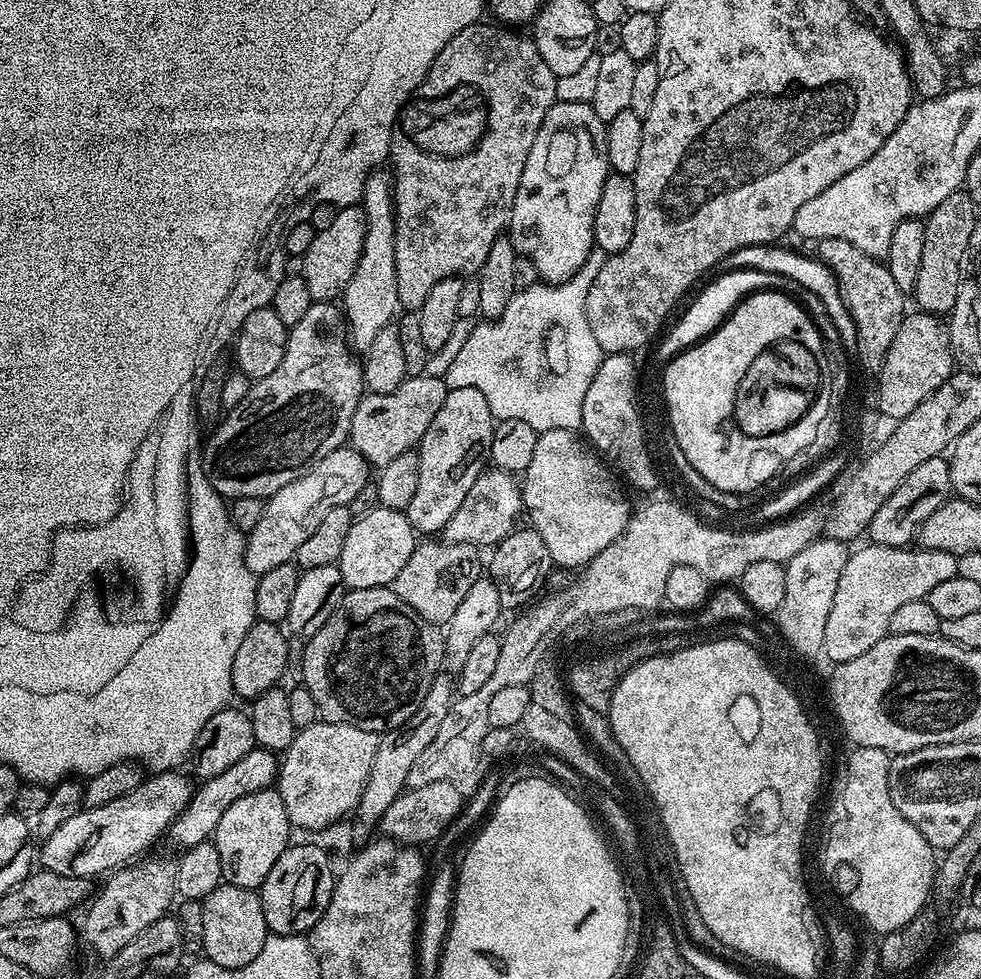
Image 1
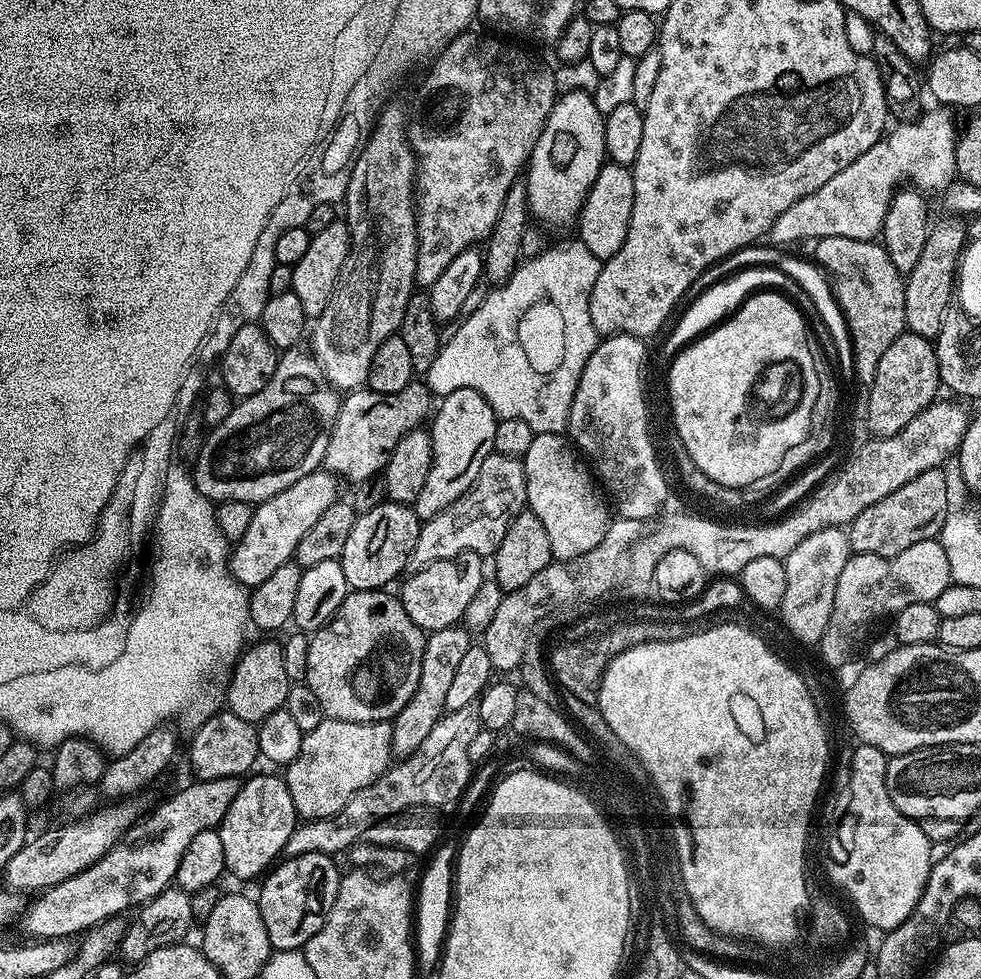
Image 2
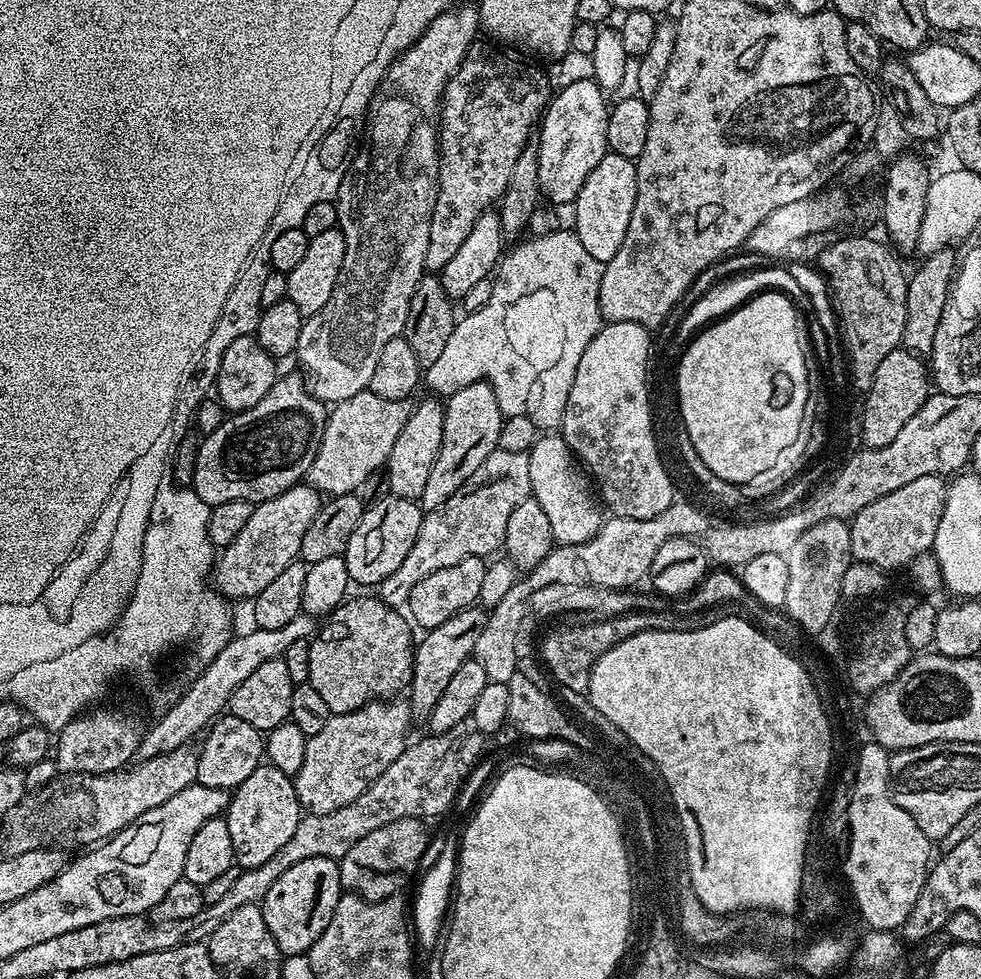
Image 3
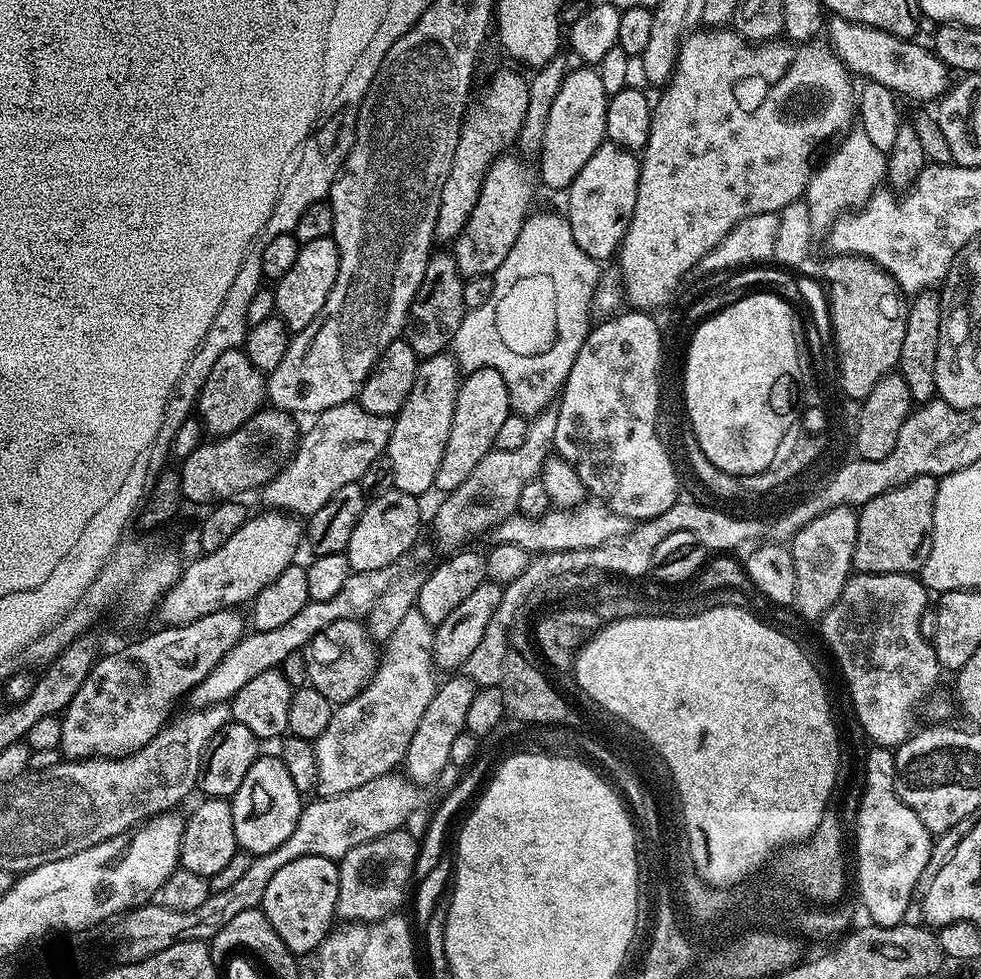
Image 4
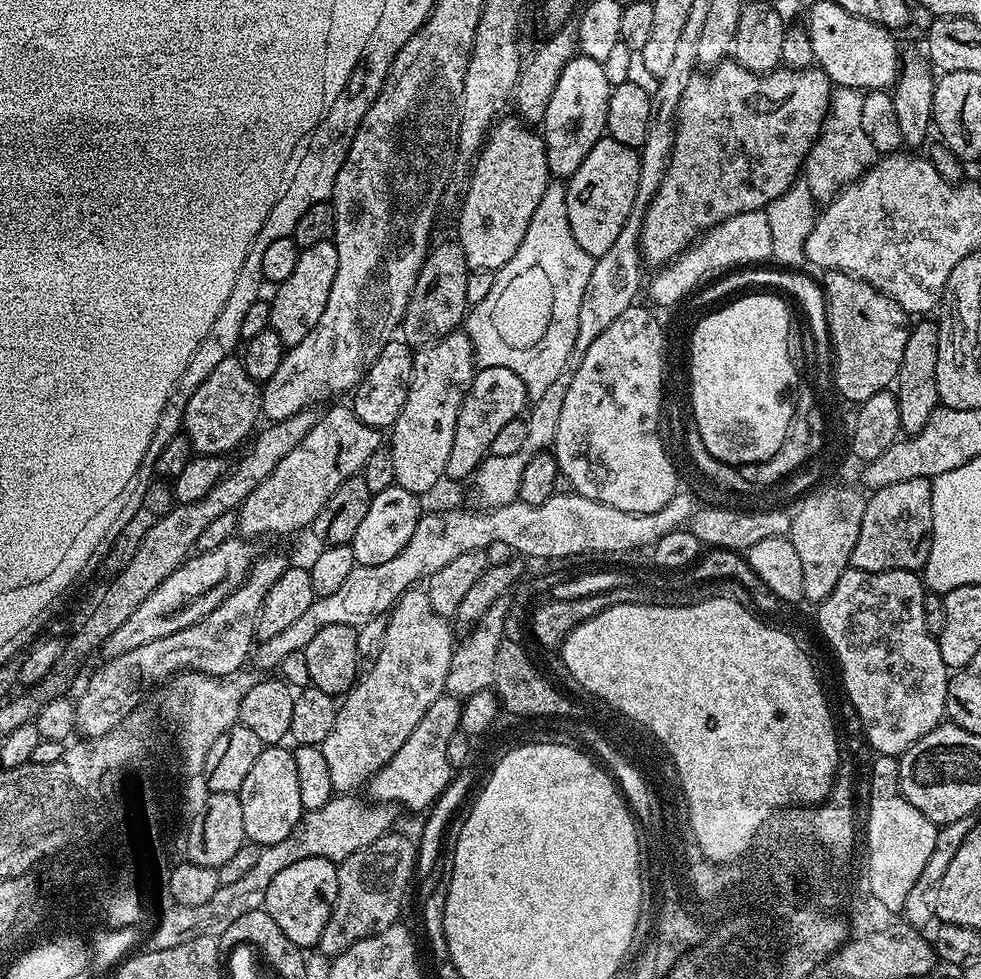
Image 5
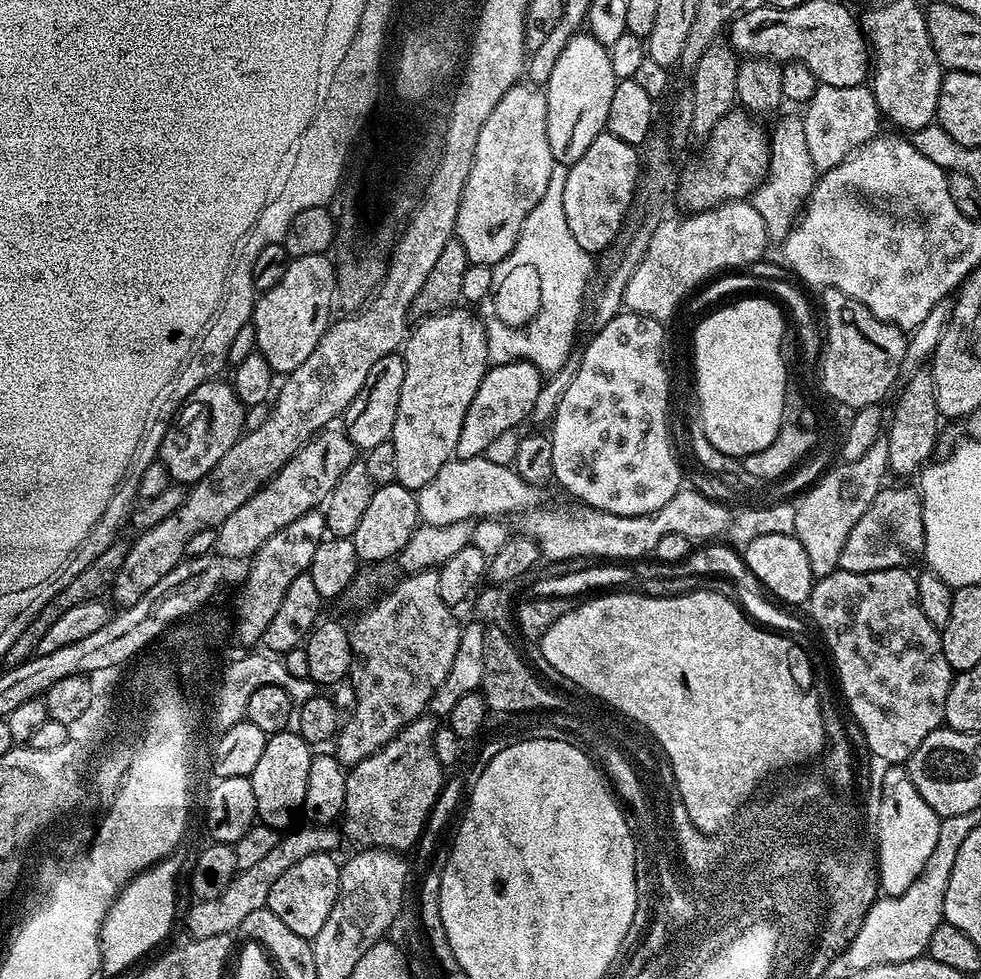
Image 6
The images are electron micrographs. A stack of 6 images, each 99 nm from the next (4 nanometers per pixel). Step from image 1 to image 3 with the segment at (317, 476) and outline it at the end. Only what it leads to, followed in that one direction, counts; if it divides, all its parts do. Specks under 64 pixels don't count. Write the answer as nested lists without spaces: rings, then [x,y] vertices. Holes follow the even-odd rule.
[[[301,482],[255,505],[242,532],[222,549],[215,561],[214,588],[232,600],[255,598],[277,574],[282,574],[282,570],[290,566],[292,560],[299,557],[302,534],[306,534],[306,526],[314,522],[314,514],[318,514],[321,503],[321,493],[312,484]]]

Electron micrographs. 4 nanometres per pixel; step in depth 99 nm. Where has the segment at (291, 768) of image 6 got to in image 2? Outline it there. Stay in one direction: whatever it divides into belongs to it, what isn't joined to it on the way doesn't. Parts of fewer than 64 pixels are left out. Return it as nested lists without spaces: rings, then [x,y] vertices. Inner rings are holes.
[[[249,775],[241,783],[238,794],[234,802],[230,802],[218,829],[222,838],[222,851],[226,853],[224,867],[240,880],[263,877],[287,849],[290,834],[298,823],[294,802],[283,775],[256,775]]]

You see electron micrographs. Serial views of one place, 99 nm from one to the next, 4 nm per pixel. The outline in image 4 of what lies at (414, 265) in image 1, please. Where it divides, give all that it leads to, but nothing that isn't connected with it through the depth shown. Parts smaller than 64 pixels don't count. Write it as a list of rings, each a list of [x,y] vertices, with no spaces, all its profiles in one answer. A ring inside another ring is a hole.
[[[496,72],[488,80],[488,85],[480,92],[480,101],[473,103],[464,113],[464,125],[460,128],[458,150],[454,150],[454,162],[446,174],[446,182],[442,186],[442,198],[438,206],[438,222],[436,223],[436,240],[454,242],[460,237],[470,214],[474,210],[474,202],[478,202],[478,194],[482,190],[482,182],[495,160],[501,159],[509,147],[515,145],[518,134],[522,130],[522,118],[526,118],[526,102],[530,102],[528,80],[516,72]]]

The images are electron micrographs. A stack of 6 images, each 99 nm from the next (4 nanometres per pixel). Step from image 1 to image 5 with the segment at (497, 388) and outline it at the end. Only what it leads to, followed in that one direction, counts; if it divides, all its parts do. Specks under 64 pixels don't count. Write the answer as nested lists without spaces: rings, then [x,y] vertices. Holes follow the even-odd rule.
[[[549,183],[546,194],[542,194],[542,202],[538,202],[538,210],[534,210],[534,218],[530,218],[530,226],[526,226],[526,238],[522,238],[522,246],[518,246],[510,262],[498,269],[490,294],[482,302],[471,305],[466,317],[466,331],[477,365],[480,368],[506,366],[506,370],[514,370],[514,374],[522,378],[532,398],[537,398],[549,389],[550,382],[561,373],[574,347],[575,336],[578,334],[578,310],[594,261],[593,256],[586,254],[586,250],[574,242],[566,214],[567,197],[568,190],[563,183]]]

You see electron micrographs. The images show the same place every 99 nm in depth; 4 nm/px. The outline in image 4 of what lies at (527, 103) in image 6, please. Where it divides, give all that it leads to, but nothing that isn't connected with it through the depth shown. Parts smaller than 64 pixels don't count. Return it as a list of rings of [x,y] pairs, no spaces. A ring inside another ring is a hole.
[[[501,158],[495,160],[482,182],[482,190],[478,194],[478,202],[474,202],[474,210],[461,230],[460,237],[454,241],[454,257],[457,270],[462,277],[492,276],[506,262],[506,254],[510,254],[510,246],[518,238],[526,217],[529,215],[528,203],[532,200],[532,188],[520,169],[521,161]]]

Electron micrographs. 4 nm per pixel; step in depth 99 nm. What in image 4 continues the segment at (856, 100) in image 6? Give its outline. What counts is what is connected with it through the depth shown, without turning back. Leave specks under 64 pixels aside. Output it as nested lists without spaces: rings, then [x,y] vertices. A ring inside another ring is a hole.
[[[861,130],[851,131],[841,139],[842,143],[820,167],[813,171],[811,181],[804,195],[808,208],[813,241],[825,243],[832,227],[846,213],[859,210],[883,185],[887,177],[887,153],[874,146]]]

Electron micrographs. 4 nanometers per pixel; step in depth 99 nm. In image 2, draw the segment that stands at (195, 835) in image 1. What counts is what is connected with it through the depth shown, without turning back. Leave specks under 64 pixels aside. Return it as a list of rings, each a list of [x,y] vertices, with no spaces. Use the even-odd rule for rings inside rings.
[[[239,776],[196,780],[164,800],[152,816],[141,819],[124,833],[119,844],[94,866],[66,878],[35,897],[26,910],[28,932],[32,938],[55,940],[83,934],[104,920],[119,917],[127,908],[143,906],[164,891],[176,879],[178,862],[190,846],[194,834],[207,828],[219,829],[222,818],[234,802],[242,780]]]

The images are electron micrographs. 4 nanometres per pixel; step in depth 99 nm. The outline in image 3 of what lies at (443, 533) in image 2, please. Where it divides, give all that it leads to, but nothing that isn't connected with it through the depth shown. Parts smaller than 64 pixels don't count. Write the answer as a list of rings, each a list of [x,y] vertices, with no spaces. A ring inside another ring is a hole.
[[[500,449],[492,451],[486,461],[478,466],[471,481],[452,494],[442,506],[425,513],[418,538],[410,553],[406,554],[402,566],[398,566],[378,585],[380,599],[394,609],[401,609],[407,605],[413,586],[435,570],[452,566],[463,557],[488,558],[495,555],[503,547],[511,511],[531,495],[531,491],[528,453]]]

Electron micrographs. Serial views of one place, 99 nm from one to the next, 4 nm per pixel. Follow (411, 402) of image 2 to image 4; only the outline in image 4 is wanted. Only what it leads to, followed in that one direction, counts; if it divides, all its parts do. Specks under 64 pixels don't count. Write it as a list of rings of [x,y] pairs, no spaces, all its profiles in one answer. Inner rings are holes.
[[[348,401],[331,407],[315,417],[316,422],[299,439],[291,462],[262,490],[269,507],[309,516],[329,501],[335,491],[357,483],[375,458],[387,451],[393,417],[364,409]]]

